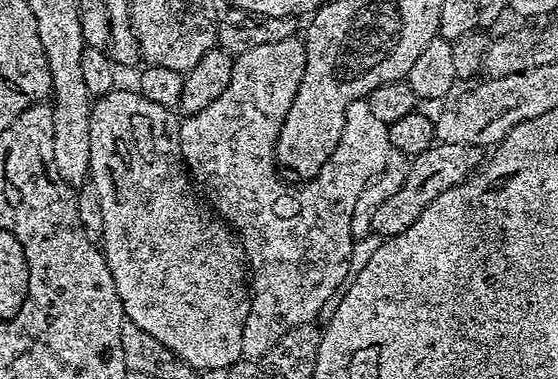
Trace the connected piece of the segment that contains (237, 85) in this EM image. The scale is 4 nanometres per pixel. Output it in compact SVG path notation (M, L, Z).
M293 37L289 40L277 40L277 44L260 44L258 48L249 48L249 52L238 55L238 57L235 58L235 63L233 64L233 80L229 80L229 88L225 88L225 92L221 92L221 96L217 96L217 100L213 100L213 104L209 104L209 108L184 117L182 121L179 122L179 150L183 154L186 169L193 179L194 185L201 191L202 197L209 203L210 209L214 211L222 221L226 222L228 227L237 235L247 260L249 267L251 311L247 313L245 332L241 336L243 358L247 360L259 358L265 352L269 352L269 348L273 348L273 344L277 344L277 340L281 340L281 336L285 336L293 328L314 323L316 319L318 319L321 306L325 304L325 300L328 300L329 296L332 296L333 292L336 292L337 288L340 288L349 272L349 258L353 243L351 236L353 204L357 204L357 196L361 196L361 192L364 188L383 171L385 168L385 160L393 153L391 145L389 144L388 125L381 123L372 115L372 109L369 108L369 104L366 100L355 102L347 112L347 123L343 129L343 135L337 144L337 148L333 152L333 156L325 164L323 172L317 175L311 182L302 183L298 188L289 188L288 183L280 179L279 171L273 161L277 136L281 132L281 124L289 112L289 106L293 104L293 96L297 96L301 78L305 76L306 63L307 48L298 37Z

